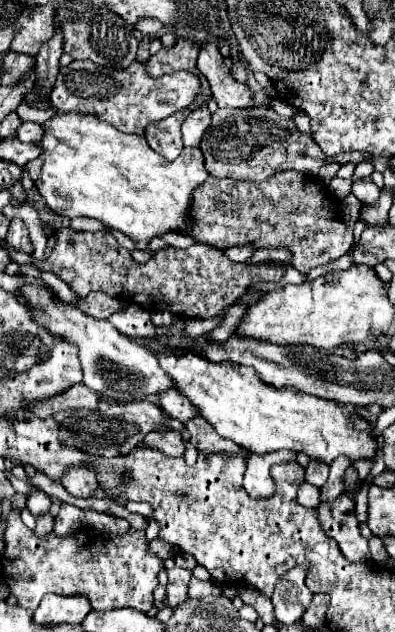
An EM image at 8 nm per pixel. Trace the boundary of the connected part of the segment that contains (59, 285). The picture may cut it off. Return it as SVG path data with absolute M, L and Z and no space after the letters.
M40 271L40 278L49 285L65 302L78 302L79 297L72 292L70 287L62 281L57 275L54 275L54 273L46 272L46 271Z

